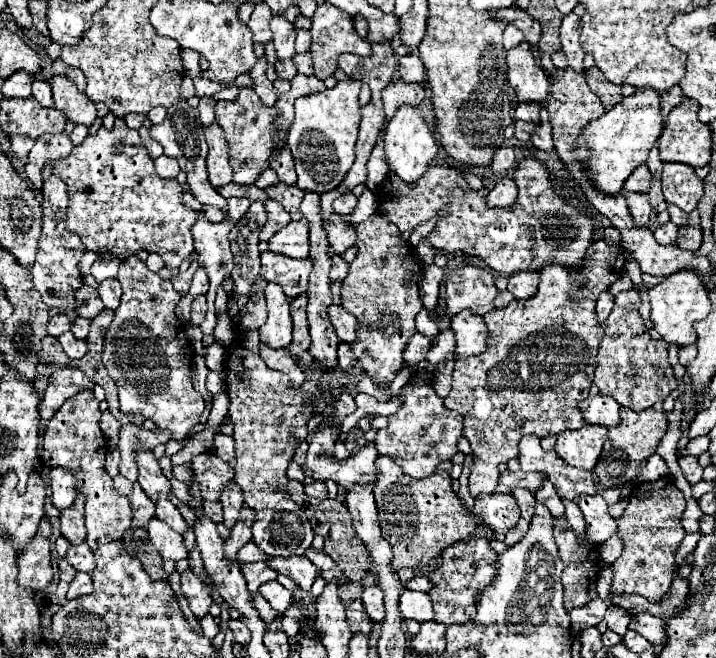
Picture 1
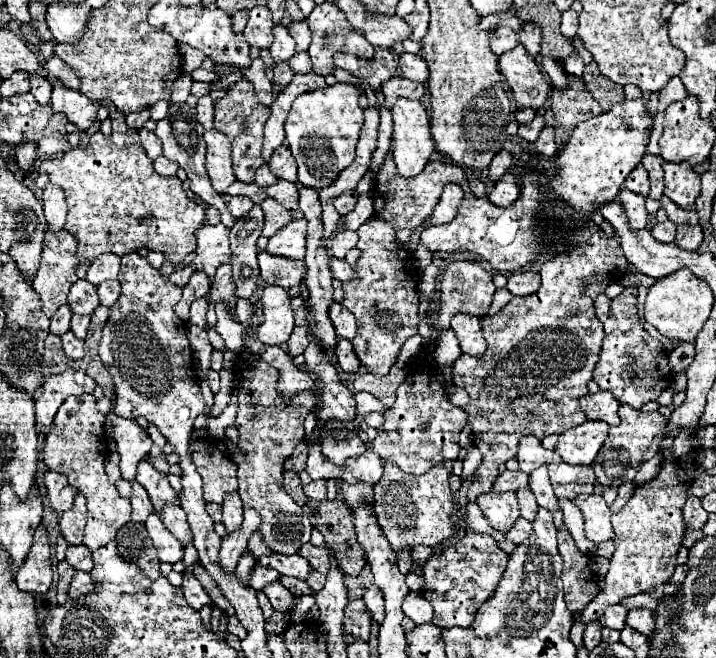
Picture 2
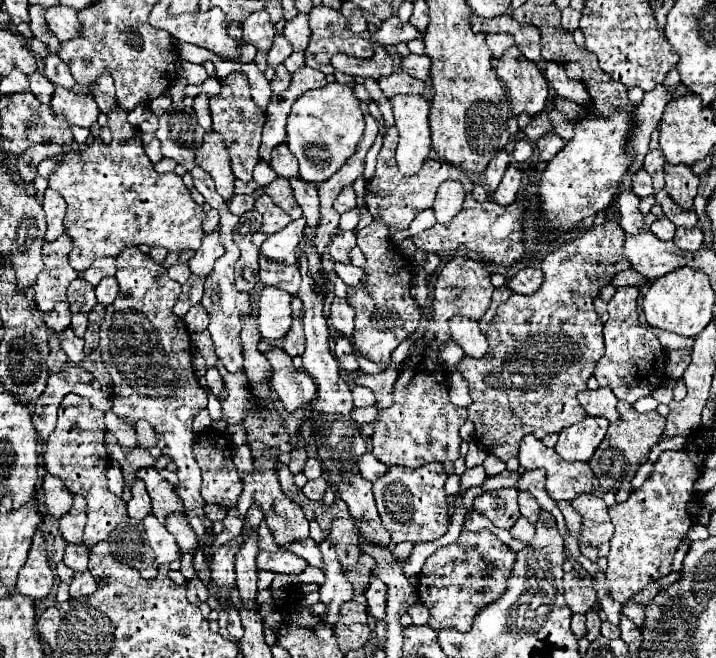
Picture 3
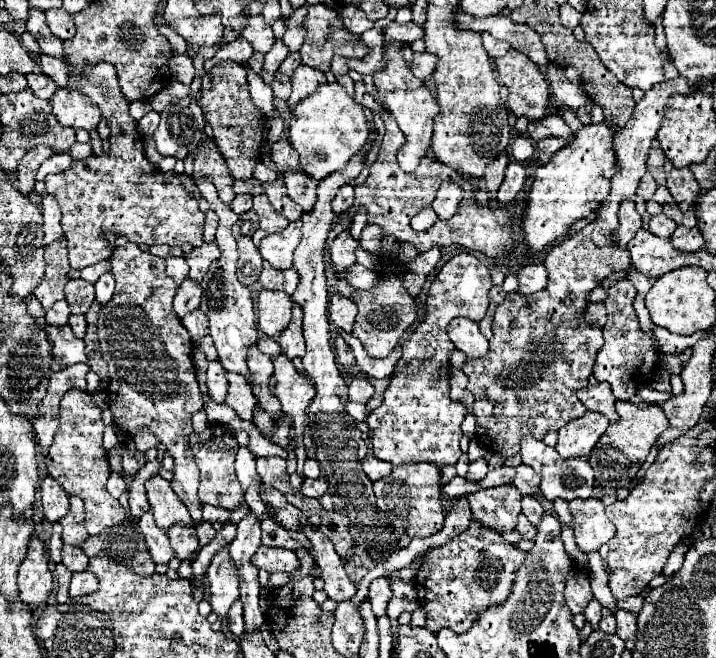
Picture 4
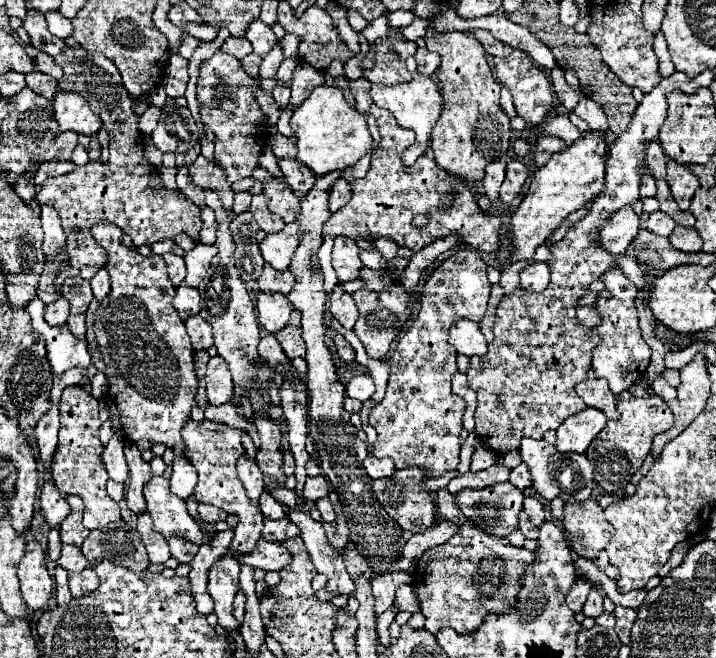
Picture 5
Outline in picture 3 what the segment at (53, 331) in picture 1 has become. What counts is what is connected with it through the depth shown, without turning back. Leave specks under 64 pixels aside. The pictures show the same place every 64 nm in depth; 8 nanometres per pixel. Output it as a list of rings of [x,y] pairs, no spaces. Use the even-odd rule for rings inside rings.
[[[60,302],[54,306],[52,312],[48,312],[46,316],[46,324],[48,328],[52,328],[54,332],[62,332],[70,326],[70,308],[68,302]]]

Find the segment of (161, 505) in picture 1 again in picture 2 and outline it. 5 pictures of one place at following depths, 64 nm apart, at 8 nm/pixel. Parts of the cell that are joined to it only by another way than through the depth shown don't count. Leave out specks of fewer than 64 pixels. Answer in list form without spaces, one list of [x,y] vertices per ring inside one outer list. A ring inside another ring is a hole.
[[[166,506],[162,516],[160,516],[160,520],[180,540],[182,546],[188,546],[192,542],[192,532],[190,532],[190,526],[186,522],[186,516],[184,516],[182,508],[178,508],[178,506]]]

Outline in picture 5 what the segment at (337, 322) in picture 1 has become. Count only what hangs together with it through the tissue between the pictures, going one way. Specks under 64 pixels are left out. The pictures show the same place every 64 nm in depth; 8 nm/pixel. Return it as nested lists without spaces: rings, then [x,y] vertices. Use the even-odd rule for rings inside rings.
[[[336,284],[334,292],[330,294],[330,314],[348,330],[352,330],[354,322],[358,320],[356,304],[352,296],[342,288],[342,284]]]

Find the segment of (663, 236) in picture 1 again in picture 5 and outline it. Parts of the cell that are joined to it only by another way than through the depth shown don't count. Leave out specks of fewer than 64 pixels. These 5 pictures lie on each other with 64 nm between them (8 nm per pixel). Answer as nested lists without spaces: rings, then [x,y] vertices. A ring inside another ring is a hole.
[[[660,210],[648,214],[646,228],[648,228],[650,232],[658,234],[658,236],[670,236],[670,232],[674,230],[674,226],[676,226],[676,222],[674,222],[668,214],[664,214],[664,212],[660,212]]]

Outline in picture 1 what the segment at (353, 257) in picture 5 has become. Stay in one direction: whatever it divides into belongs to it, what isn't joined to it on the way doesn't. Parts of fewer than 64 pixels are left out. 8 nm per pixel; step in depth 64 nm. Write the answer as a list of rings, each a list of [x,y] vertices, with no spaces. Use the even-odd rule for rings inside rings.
[[[334,214],[334,216],[328,218],[328,220],[324,220],[324,228],[326,228],[328,242],[330,242],[334,254],[344,254],[350,246],[354,246],[354,242],[356,242],[356,232],[354,232],[354,228],[352,228],[344,218],[340,218],[338,214]]]

